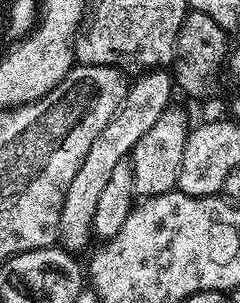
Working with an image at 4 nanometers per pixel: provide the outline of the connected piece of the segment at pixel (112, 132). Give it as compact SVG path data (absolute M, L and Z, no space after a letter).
M147 71L136 81L132 80L127 87L127 97L123 100L123 106L109 119L105 131L93 139L89 147L89 155L85 155L85 163L73 175L73 183L65 191L65 203L61 207L61 219L59 220L58 244L72 255L79 255L79 252L93 241L95 228L93 227L93 215L97 212L97 198L113 172L113 167L124 160L134 149L137 139L157 123L161 111L172 104L171 89L173 90L173 77L167 71Z

